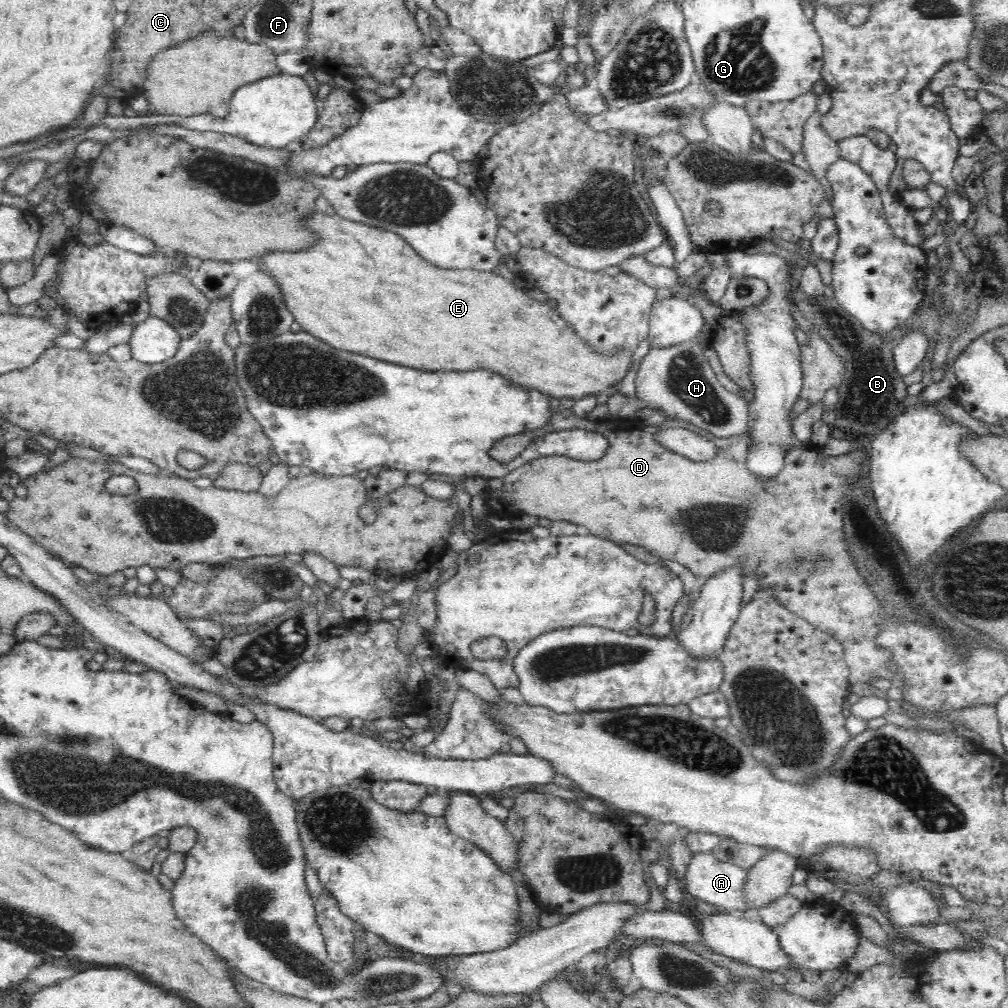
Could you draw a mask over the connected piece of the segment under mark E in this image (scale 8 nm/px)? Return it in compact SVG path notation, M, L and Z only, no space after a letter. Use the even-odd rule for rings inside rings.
M316 211L306 221L307 226L321 236L319 241L311 249L298 253L272 252L270 256L262 257L259 269L276 276L286 306L302 330L308 330L308 334L314 334L338 350L354 350L356 354L368 354L384 362L396 362L418 370L462 372L488 368L510 380L512 385L536 388L541 394L552 396L551 400L558 398L560 401L597 396L610 390L614 384L618 384L620 392L620 382L634 366L634 350L620 348L612 354L596 352L556 308L550 310L547 303L530 298L527 287L517 287L492 271L484 273L438 267L430 260L420 258L416 249L406 244L406 239L399 234L354 222L338 214L326 215Z

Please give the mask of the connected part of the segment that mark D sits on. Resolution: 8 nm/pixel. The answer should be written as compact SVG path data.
M561 408L557 412L550 416L548 424L544 424L542 428L536 428L536 430L528 430L528 432L522 432L522 434L514 434L514 436L508 436L508 438L502 438L500 442L496 442L490 450L490 456L500 462L510 462L514 460L516 456L520 456L521 452L524 452L524 448L528 444L532 444L536 438L548 434L548 432L556 432L558 430L572 430L572 429L584 429L590 432L602 434L609 439L608 450L604 453L602 458L590 461L581 461L574 458L568 458L566 456L558 456L556 454L552 456L542 456L536 458L536 460L530 460L512 470L510 474L506 474L502 478L502 489L499 491L492 491L492 498L501 504L500 512L498 514L506 515L507 517L514 516L516 514L524 513L530 514L530 516L537 516L539 518L549 518L551 521L568 521L580 526L585 526L590 530L590 534L602 539L611 541L612 543L628 543L645 548L648 552L651 552L654 556L662 558L663 560L673 560L688 567L690 572L703 580L708 580L710 576L714 576L716 572L724 570L724 568L730 568L730 566L743 566L745 568L746 576L755 570L755 575L759 580L759 588L765 588L768 592L773 592L775 597L794 614L797 614L800 618L803 618L806 622L809 622L816 629L822 629L824 633L828 633L830 637L834 637L836 641L842 645L844 651L844 660L849 668L849 683L851 685L859 683L870 683L873 677L879 677L880 679L889 679L894 682L896 679L896 672L891 670L888 664L888 651L886 649L880 649L876 647L874 643L874 636L878 634L878 622L882 618L882 606L879 600L873 593L873 588L870 586L862 574L854 565L852 556L848 554L846 549L846 542L844 542L844 530L842 530L842 492L846 488L846 480L856 480L858 474L860 474L860 466L864 462L864 458L867 458L867 447L859 447L850 451L849 453L839 456L822 456L819 452L820 449L815 447L800 446L788 449L785 461L785 467L767 483L762 483L756 475L750 473L746 469L746 452L748 452L748 444L750 444L750 437L748 432L739 434L730 438L716 438L714 444L717 446L717 454L708 462L694 462L679 453L665 449L656 441L656 432L658 430L664 430L668 426L660 425L647 425L646 428L627 426L623 427L622 422L596 421L592 422L590 419L578 419L572 415L571 409Z

